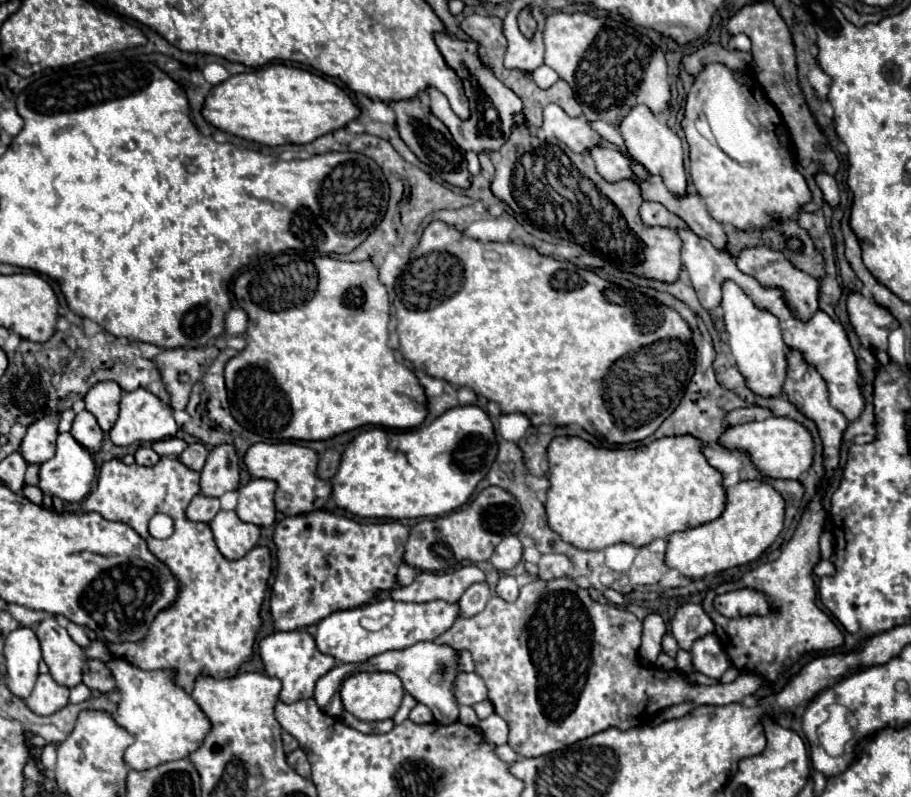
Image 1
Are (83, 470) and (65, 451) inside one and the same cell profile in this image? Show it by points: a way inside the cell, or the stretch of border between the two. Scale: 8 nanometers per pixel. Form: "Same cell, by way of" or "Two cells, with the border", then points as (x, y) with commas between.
Same cell, by way of (70, 464)

